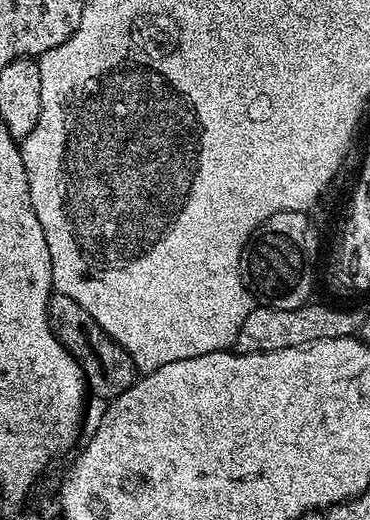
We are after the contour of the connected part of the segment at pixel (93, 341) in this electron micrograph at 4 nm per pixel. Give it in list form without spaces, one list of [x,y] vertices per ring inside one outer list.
[[[53,293],[48,298],[48,320],[52,326],[52,332],[58,337],[58,341],[67,351],[71,351],[80,363],[84,371],[86,387],[103,401],[111,401],[118,398],[138,378],[138,368],[128,356],[120,344],[104,332],[101,327],[82,309],[78,301],[59,293]]]

